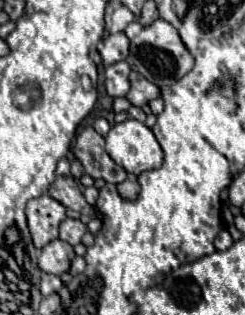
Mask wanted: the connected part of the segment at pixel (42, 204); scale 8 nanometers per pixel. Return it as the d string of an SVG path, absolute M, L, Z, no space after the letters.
M42 195L28 201L26 217L32 241L36 249L42 249L52 239L58 239L58 227L66 219L66 207L62 207L62 203L58 203L50 195Z

